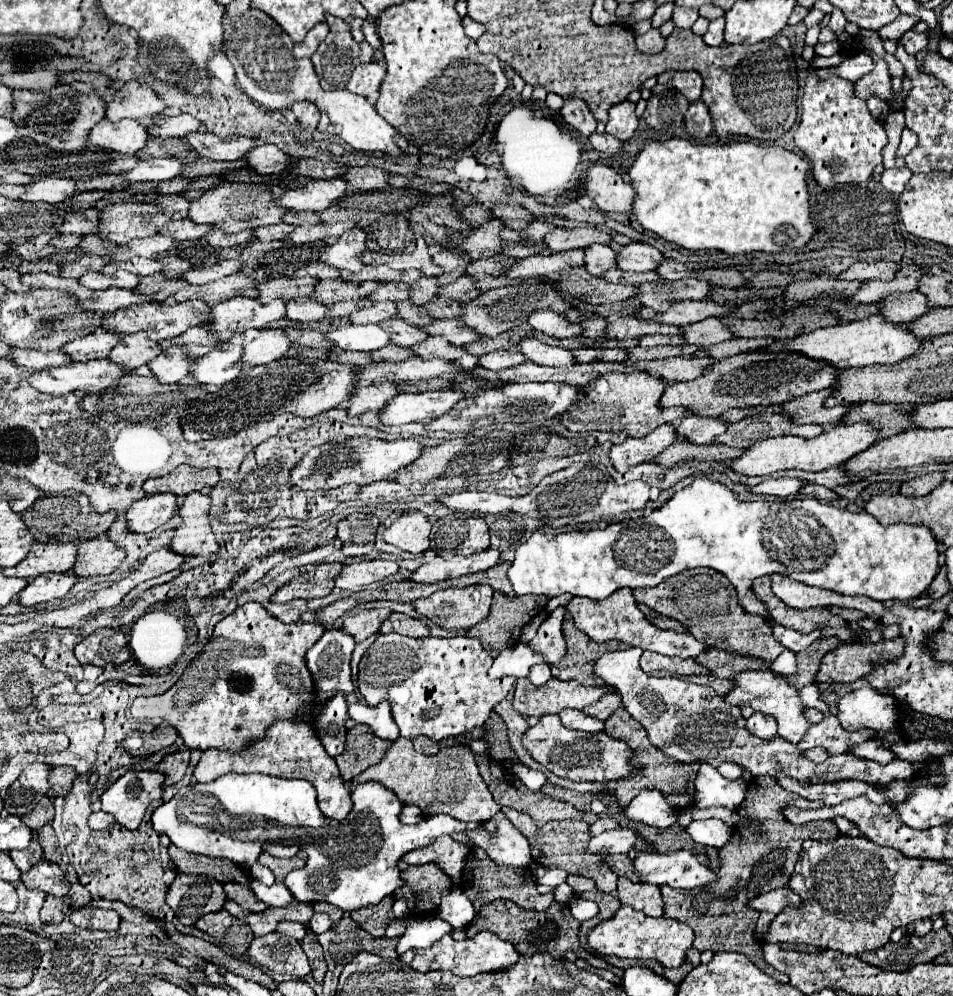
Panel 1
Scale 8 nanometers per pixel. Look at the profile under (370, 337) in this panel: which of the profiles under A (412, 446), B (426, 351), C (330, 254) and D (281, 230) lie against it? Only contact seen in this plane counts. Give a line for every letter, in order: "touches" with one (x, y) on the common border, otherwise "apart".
A: apart
B: apart
C: apart
D: apart

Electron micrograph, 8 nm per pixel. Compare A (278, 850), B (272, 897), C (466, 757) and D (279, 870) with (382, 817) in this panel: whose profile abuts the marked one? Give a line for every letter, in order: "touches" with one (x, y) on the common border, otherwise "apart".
A: touches (279, 842)
B: touches (288, 890)
C: touches (384, 785)
D: touches (294, 870)

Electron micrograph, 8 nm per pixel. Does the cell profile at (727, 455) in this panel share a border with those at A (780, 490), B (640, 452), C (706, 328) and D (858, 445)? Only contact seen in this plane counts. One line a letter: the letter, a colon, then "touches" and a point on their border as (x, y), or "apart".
A: apart
B: touches (666, 448)
C: apart
D: touches (738, 456)

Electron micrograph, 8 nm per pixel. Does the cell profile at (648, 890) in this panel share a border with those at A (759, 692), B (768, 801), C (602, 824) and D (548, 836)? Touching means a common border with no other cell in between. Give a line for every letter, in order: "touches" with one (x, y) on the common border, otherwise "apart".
A: apart
B: touches (661, 900)
C: apart
D: touches (617, 884)

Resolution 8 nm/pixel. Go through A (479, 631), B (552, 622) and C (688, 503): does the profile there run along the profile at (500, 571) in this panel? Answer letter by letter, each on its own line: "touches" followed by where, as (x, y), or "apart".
A: touches (503, 593)
B: apart
C: touches (510, 580)

